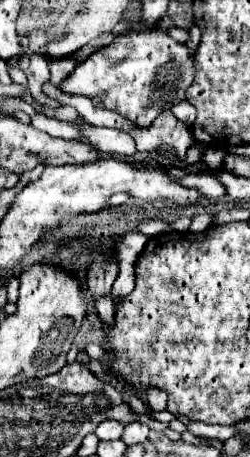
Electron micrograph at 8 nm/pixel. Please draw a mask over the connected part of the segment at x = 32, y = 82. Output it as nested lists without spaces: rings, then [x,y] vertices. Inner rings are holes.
[[[25,52],[23,56],[19,56],[19,68],[27,74],[29,92],[37,102],[41,102],[45,106],[51,106],[51,108],[61,106],[57,100],[51,100],[41,92],[41,84],[49,80],[49,68],[47,68],[47,60],[43,60],[43,54],[39,54],[39,52],[27,54]]]

